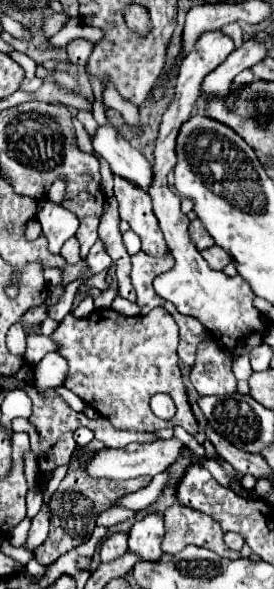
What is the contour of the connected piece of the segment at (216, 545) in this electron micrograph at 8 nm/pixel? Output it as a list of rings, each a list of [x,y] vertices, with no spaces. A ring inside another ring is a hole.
[[[173,504],[165,510],[165,538],[161,550],[175,554],[189,544],[209,548],[223,558],[239,558],[237,552],[225,546],[223,530],[213,518],[189,510],[185,506]]]

